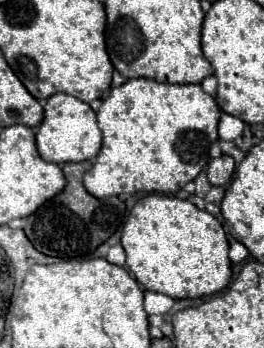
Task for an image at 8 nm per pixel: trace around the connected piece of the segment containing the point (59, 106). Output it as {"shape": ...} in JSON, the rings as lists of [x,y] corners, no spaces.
{"shape":[[[54,94],[46,102],[46,118],[36,132],[38,152],[48,162],[80,162],[96,158],[102,148],[102,132],[96,126],[96,112],[70,94]]]}

